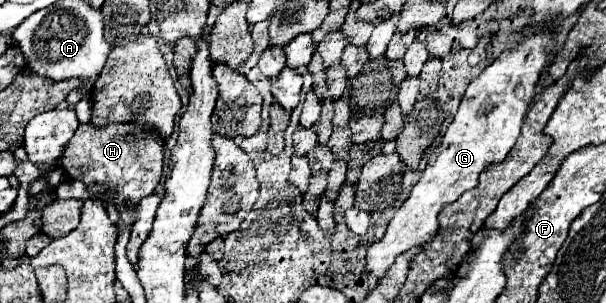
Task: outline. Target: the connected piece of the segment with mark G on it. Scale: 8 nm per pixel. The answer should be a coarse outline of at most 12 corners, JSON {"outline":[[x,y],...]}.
{"outline":[[554,35],[504,51],[468,85],[410,197],[366,251],[382,279],[430,243],[440,209],[520,135]]}

